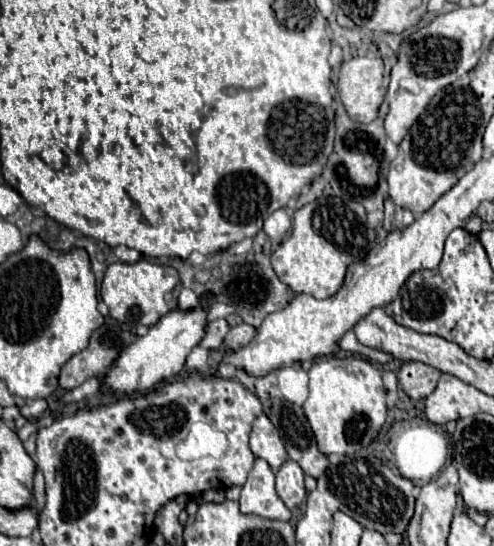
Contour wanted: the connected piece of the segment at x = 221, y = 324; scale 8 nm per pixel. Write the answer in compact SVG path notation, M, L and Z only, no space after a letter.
M216 319L216 321L208 323L206 325L206 335L202 337L200 347L204 347L204 349L218 349L218 347L222 347L228 329L230 327L228 327L228 323L224 319Z

